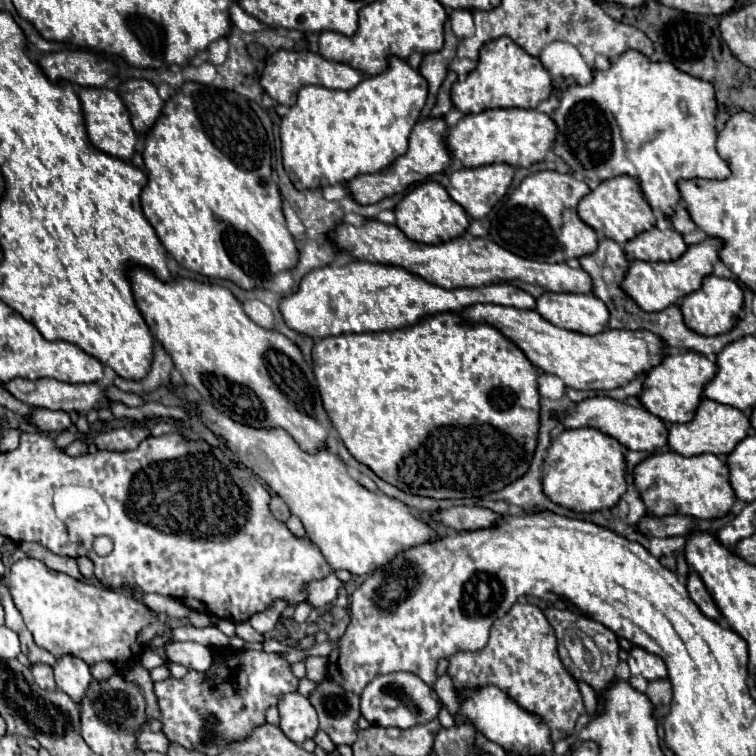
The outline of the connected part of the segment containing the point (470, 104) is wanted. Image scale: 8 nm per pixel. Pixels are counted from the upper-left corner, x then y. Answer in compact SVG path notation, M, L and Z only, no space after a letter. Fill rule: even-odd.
M501 36L481 46L477 68L463 82L453 84L451 98L463 114L479 114L489 108L537 108L539 102L549 98L551 90L551 76L541 60L527 54L511 38Z

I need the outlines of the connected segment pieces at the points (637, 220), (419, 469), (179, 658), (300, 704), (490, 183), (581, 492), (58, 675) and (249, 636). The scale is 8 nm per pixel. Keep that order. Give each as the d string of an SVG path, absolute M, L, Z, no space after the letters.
M627 174L603 180L593 192L589 192L579 202L577 210L585 224L593 226L597 232L603 232L607 238L611 238L619 244L625 244L627 240L631 240L637 234L655 226L655 214L643 196L639 180L633 176L627 176Z
M443 312L423 318L421 322L399 330L329 336L313 346L313 368L325 410L329 412L329 418L335 430L339 432L343 444L347 446L347 450L355 456L355 460L369 466L381 480L397 486L403 492L429 496L429 498L483 498L491 492L503 490L511 482L525 476L525 472L529 470L539 434L539 384L537 384L539 370L509 338L505 338L491 324L485 322L475 324L465 320L459 312Z
M173 642L167 646L167 656L171 662L183 664L189 670L207 672L213 664L213 652L197 642Z
M299 692L283 694L277 702L277 710L281 716L279 726L291 742L303 744L307 738L313 738L317 734L319 730L317 712L303 694Z
M509 164L461 168L449 174L447 192L471 218L485 218L507 194L513 174L515 170Z
M567 428L547 450L547 476L543 478L545 496L573 512L597 512L613 508L627 490L623 446L597 428Z
M61 656L57 658L57 666L53 668L55 682L61 692L65 692L73 702L81 704L81 700L87 694L87 688L91 686L91 672L89 666L75 656Z
M239 622L237 624L237 636L243 638L245 642L265 642L265 636L255 632L249 622Z

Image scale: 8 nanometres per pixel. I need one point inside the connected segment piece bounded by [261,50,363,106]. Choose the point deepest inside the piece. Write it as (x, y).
(286, 72)

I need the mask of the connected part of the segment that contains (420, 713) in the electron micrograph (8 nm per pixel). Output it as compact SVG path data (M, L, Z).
M393 672L377 676L361 694L361 714L377 726L395 726L395 728L413 728L415 724L427 724L439 718L441 702L433 698L431 688L411 672Z

